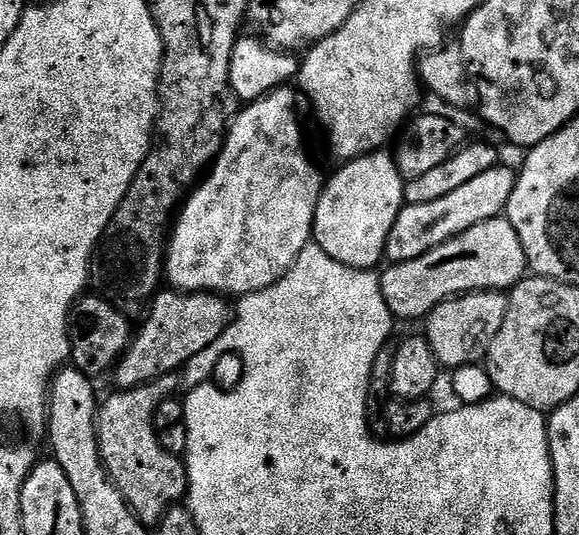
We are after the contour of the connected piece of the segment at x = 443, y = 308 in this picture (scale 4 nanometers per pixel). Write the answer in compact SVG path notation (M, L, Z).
M479 291L463 293L440 303L430 316L425 318L424 335L436 351L439 366L453 371L465 365L479 364L490 349L492 339L496 339L496 331L500 331L500 323L504 323L507 294L502 291Z

